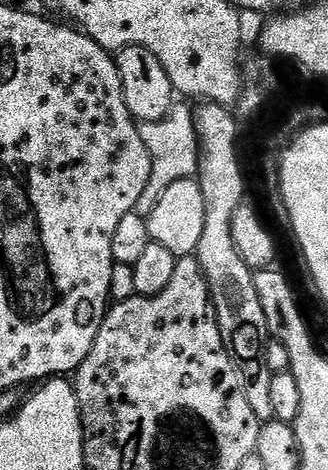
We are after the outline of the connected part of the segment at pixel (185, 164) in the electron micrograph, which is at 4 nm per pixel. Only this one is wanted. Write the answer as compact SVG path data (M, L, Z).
M180 105L173 106L166 117L153 123L140 123L140 136L146 141L146 149L152 158L152 172L146 189L142 189L142 197L138 197L135 214L147 217L150 209L158 205L158 197L174 185L174 181L191 179L197 174L200 162L200 149L196 145L196 120L191 110Z

